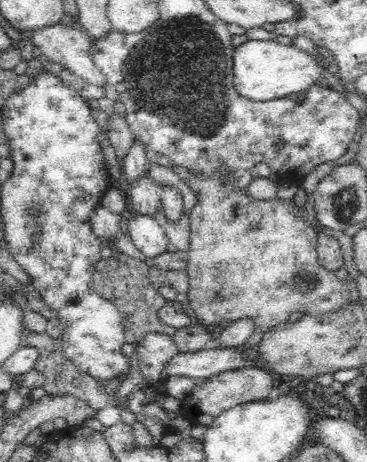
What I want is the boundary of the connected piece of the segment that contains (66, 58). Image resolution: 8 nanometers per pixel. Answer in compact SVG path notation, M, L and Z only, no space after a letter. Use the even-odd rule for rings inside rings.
M55 24L29 31L33 45L41 50L43 59L60 63L84 83L97 87L105 85L107 81L91 57L92 40L81 29L70 24Z

